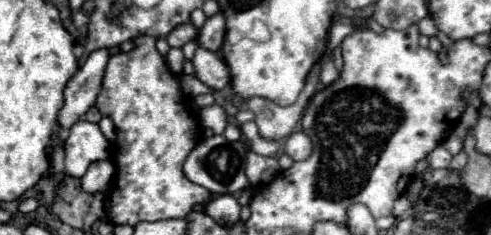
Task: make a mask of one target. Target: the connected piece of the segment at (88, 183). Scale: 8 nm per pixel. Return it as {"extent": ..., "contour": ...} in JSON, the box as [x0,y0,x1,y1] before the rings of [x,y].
{"extent":[82,160,114,194],"contour":[[[98,160],[90,164],[88,172],[82,176],[82,190],[90,194],[108,192],[114,184],[114,164],[110,160]]]}

